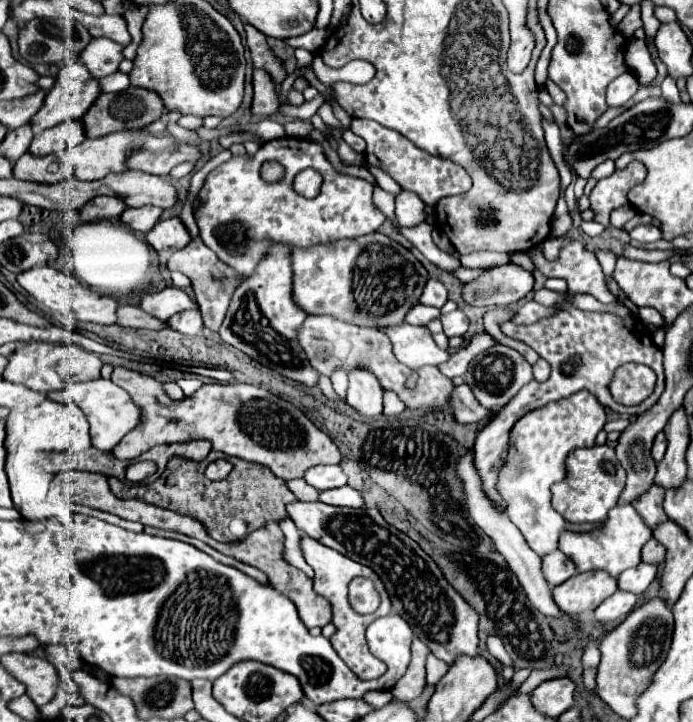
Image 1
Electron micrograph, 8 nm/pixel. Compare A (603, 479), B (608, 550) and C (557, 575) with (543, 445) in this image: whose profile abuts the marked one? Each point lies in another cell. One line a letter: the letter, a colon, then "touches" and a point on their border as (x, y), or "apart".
A: touches (562, 480)
B: touches (558, 539)
C: touches (549, 552)

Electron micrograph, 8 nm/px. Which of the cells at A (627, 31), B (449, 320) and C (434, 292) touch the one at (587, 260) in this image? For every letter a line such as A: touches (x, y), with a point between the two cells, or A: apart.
A: apart
B: apart
C: apart

